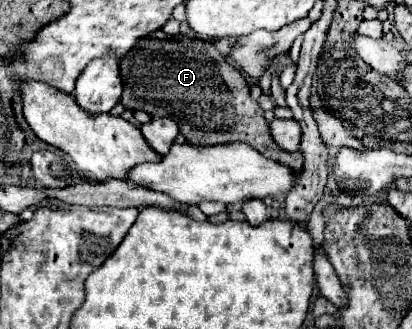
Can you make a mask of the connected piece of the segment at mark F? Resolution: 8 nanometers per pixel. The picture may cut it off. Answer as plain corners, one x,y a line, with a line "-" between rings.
156,30
152,32
152,48
148,48
148,36
144,36
120,60
120,78
124,84
120,104
124,108
144,110
152,118
170,116
180,124
180,132
190,144
246,142
266,158
302,170
302,154
284,152
274,144
264,110
252,100
242,72
214,46
188,36
168,38
164,30

